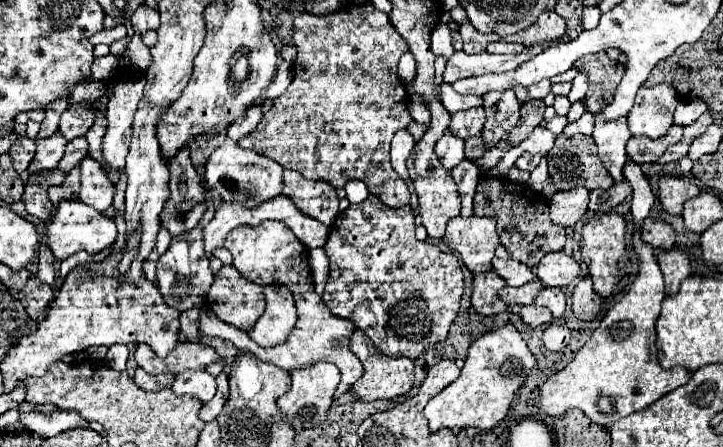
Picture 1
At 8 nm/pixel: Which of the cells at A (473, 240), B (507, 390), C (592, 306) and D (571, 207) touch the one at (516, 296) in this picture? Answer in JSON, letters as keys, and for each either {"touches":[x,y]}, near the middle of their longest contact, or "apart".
{"A":"apart","B":"apart","C":"apart","D":"apart"}

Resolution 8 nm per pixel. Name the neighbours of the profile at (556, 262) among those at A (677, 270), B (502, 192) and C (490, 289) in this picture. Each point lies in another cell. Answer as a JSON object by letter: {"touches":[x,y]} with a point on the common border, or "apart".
{"A":"apart","B":{"touches":[545,254]},"C":"apart"}

